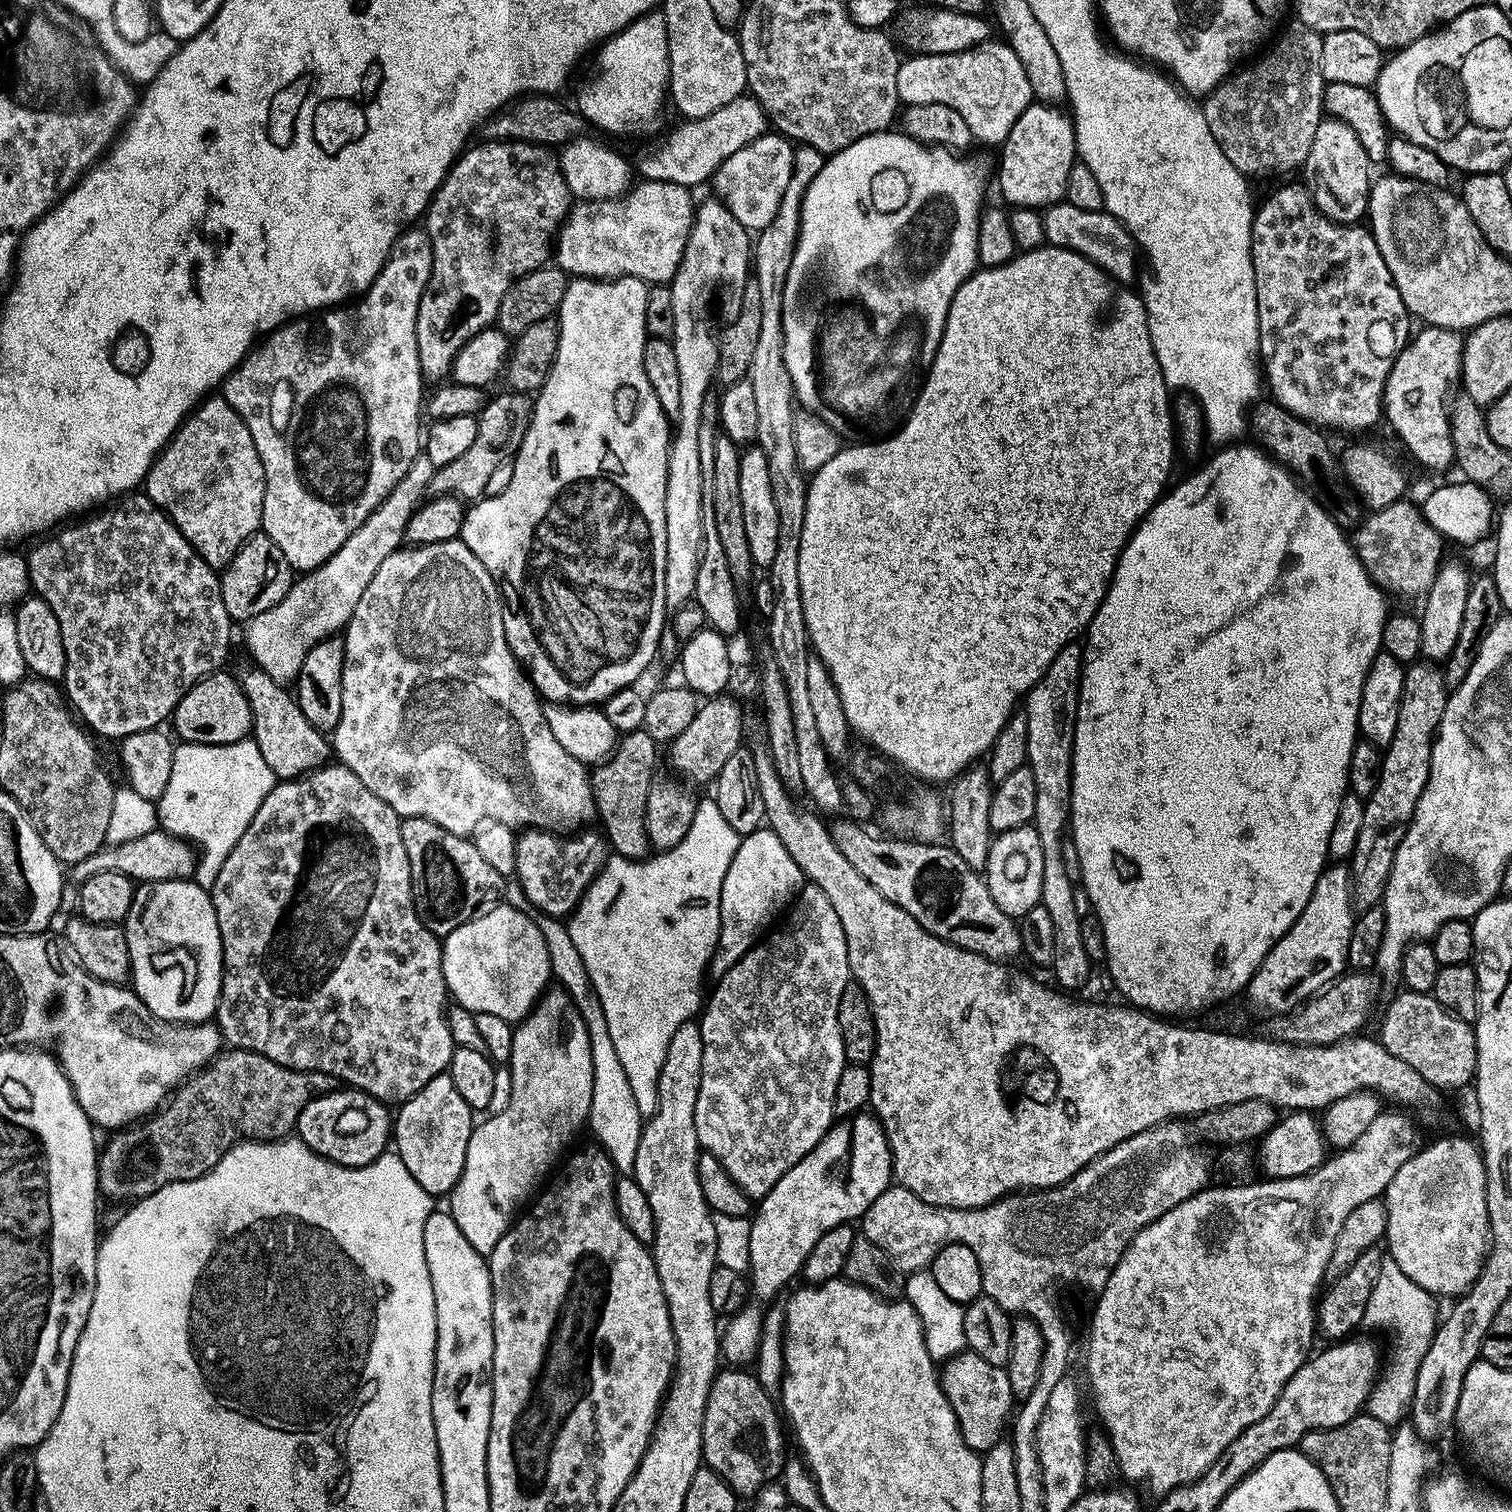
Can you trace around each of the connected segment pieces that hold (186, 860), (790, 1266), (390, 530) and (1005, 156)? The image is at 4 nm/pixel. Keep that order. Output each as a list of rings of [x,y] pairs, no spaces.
[[[157,830],[147,832],[137,840],[128,840],[124,844],[118,844],[88,856],[71,869],[70,876],[71,879],[73,876],[76,882],[82,882],[87,876],[92,876],[96,872],[114,871],[131,876],[137,882],[178,880],[191,877],[195,873],[197,859],[197,849],[191,843],[185,842],[172,834],[167,836],[163,830]]]
[[[864,1115],[855,1117],[856,1125],[853,1128],[847,1128],[844,1122],[833,1123],[814,1148],[790,1167],[771,1189],[763,1193],[764,1201],[761,1202],[756,1217],[755,1212],[751,1217],[749,1230],[747,1271],[752,1272],[750,1292],[753,1297],[768,1300],[771,1296],[778,1295],[795,1276],[801,1275],[810,1250],[814,1250],[814,1242],[818,1242],[826,1230],[839,1224],[859,1221],[874,1198],[878,1198],[893,1183],[892,1152],[888,1149],[884,1129],[875,1115]]]
[[[416,456],[406,474],[402,474],[398,486],[386,494],[370,518],[366,518],[366,522],[346,538],[343,546],[325,564],[313,568],[297,584],[295,581],[285,591],[280,603],[247,621],[244,640],[253,658],[260,663],[257,664],[259,671],[265,672],[278,684],[291,685],[300,672],[308,649],[316,641],[337,633],[347,625],[354,614],[354,606],[358,606],[358,598],[362,598],[362,590],[366,590],[366,586],[370,586],[370,578],[374,578],[374,570],[386,562],[391,552],[401,547],[407,524],[425,499],[430,478],[434,478],[436,469],[428,456]]]
[[[1033,102],[1028,109],[1010,126],[1010,134],[999,145],[1000,152],[1000,192],[1009,200],[1009,205],[1018,208],[1043,210],[1049,204],[1059,204],[1066,197],[1066,178],[1078,162],[1076,155],[1076,125],[1063,107],[1047,102]]]

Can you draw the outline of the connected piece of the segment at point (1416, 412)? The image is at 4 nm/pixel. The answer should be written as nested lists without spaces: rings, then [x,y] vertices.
[[[1431,326],[1421,327],[1421,332],[1415,333],[1414,338],[1409,339],[1408,345],[1401,350],[1398,354],[1398,358],[1394,362],[1394,366],[1390,370],[1390,378],[1386,378],[1386,386],[1384,387],[1384,411],[1383,415],[1386,417],[1386,424],[1393,428],[1394,431],[1400,435],[1400,440],[1417,456],[1420,460],[1425,460],[1428,464],[1433,464],[1436,468],[1452,468],[1454,464],[1454,453],[1452,451],[1452,434],[1450,432],[1450,426],[1452,421],[1450,419],[1450,397],[1453,395],[1452,383],[1461,379],[1461,368],[1463,366],[1463,350],[1465,337],[1459,332],[1451,332],[1448,328],[1433,328]]]

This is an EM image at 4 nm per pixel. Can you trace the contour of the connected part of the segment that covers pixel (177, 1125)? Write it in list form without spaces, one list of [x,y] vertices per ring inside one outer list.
[[[225,1047],[216,1053],[207,1064],[193,1071],[171,1093],[170,1099],[163,1105],[157,1116],[149,1115],[148,1128],[128,1126],[111,1133],[108,1145],[103,1145],[98,1156],[98,1192],[108,1200],[128,1200],[135,1202],[154,1194],[170,1182],[193,1180],[210,1171],[224,1157],[229,1148],[241,1143],[245,1138],[256,1142],[267,1142],[284,1138],[293,1131],[296,1119],[304,1105],[317,1094],[323,1094],[333,1087],[333,1077],[327,1071],[313,1070],[300,1072],[296,1068],[287,1068],[249,1048]]]

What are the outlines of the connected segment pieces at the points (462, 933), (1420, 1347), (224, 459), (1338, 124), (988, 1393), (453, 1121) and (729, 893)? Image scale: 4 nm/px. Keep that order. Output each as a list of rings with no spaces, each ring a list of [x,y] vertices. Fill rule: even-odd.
[[[504,907],[482,912],[443,937],[442,974],[459,1007],[472,1013],[498,1014],[516,1026],[537,1007],[536,999],[552,976],[552,963],[539,923],[516,908]]]
[[[1384,1258],[1377,1281],[1374,1282],[1369,1302],[1365,1307],[1364,1320],[1376,1328],[1392,1332],[1392,1357],[1388,1365],[1383,1365],[1382,1375],[1372,1385],[1366,1401],[1367,1415],[1378,1418],[1378,1422],[1396,1426],[1412,1407],[1412,1395],[1416,1385],[1416,1371],[1430,1346],[1432,1336],[1438,1327],[1436,1304],[1432,1293],[1418,1286],[1402,1270],[1398,1270],[1395,1260]]]
[[[212,394],[200,401],[191,412],[188,413],[183,424],[176,429],[172,439],[164,445],[163,450],[157,455],[156,461],[152,463],[152,469],[142,481],[143,495],[148,496],[156,503],[156,505],[168,513],[168,517],[172,519],[178,526],[178,530],[190,542],[190,546],[196,551],[200,557],[208,564],[213,566],[223,566],[232,560],[232,555],[246,543],[252,536],[257,535],[261,531],[260,519],[262,518],[262,502],[266,494],[266,478],[264,477],[264,467],[262,466],[262,458],[258,458],[258,446],[254,446],[254,438],[250,438],[250,430],[246,426],[246,422],[242,422],[242,418],[238,414],[238,410],[234,410],[234,406],[230,406],[230,402],[224,400],[223,395]]]
[[[1325,117],[1314,132],[1313,145],[1302,165],[1303,181],[1316,207],[1337,224],[1359,223],[1367,213],[1372,163],[1357,134],[1341,120]]]
[[[965,1350],[943,1365],[942,1383],[946,1398],[960,1423],[965,1444],[983,1454],[1005,1439],[1014,1412],[1014,1397],[1010,1378],[1001,1365],[986,1362],[978,1354]]]
[[[441,1074],[435,1076],[430,1082],[426,1082],[426,1086],[422,1086],[422,1090],[418,1090],[418,1094],[403,1101],[399,1105],[398,1111],[400,1113],[397,1116],[395,1113],[394,1116],[394,1151],[396,1155],[402,1158],[406,1170],[410,1170],[414,1182],[418,1182],[418,1186],[422,1186],[422,1190],[426,1190],[433,1198],[447,1197],[454,1185],[460,1181],[460,1175],[464,1169],[466,1146],[470,1142],[470,1134],[474,1127],[474,1119],[472,1120],[474,1109],[466,1106],[462,1094],[458,1094],[458,1090],[454,1090],[452,1079],[446,1074]]]
[[[767,826],[760,827],[743,837],[726,870],[720,899],[720,937],[716,939],[716,951],[710,961],[713,977],[722,977],[757,943],[760,931],[775,918],[776,912],[789,907],[794,893],[801,887],[802,873],[790,858],[786,846],[778,834]]]

